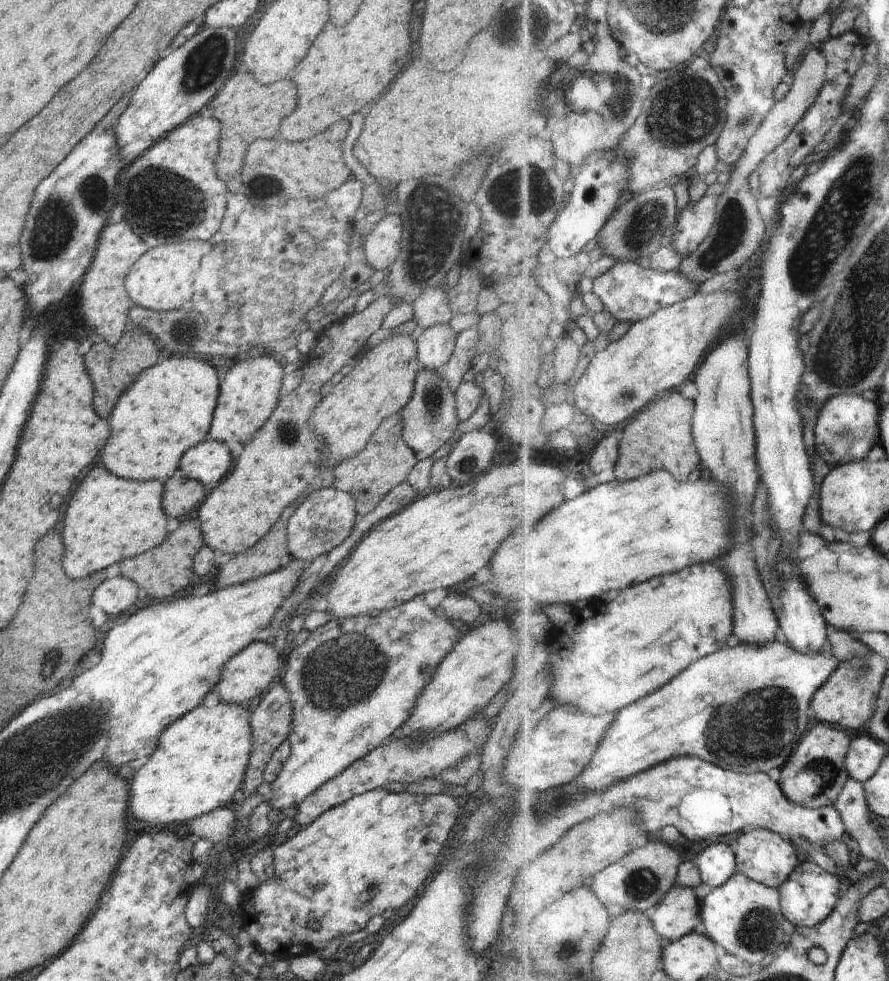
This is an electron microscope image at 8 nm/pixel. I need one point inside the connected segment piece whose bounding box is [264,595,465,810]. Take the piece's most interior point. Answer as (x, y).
(353, 683)

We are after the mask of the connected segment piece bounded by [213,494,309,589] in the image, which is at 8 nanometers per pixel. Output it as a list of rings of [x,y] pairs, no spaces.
[[[304,494],[304,496],[300,496],[298,500],[294,500],[290,506],[287,506],[274,523],[274,526],[266,533],[266,536],[260,539],[260,542],[248,548],[246,552],[236,554],[227,564],[222,565],[217,578],[215,578],[215,583],[213,583],[216,589],[240,584],[250,579],[260,578],[260,576],[264,574],[270,574],[270,572],[281,568],[282,558],[290,555],[286,538],[286,524],[288,524],[288,519],[294,514],[296,508],[302,504],[303,500],[308,498],[308,495],[309,494]]]

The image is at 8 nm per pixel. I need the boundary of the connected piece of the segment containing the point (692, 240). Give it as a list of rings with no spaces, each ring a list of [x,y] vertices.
[[[714,184],[702,202],[688,206],[676,226],[674,246],[682,256],[692,256],[716,224],[716,206],[726,186]]]

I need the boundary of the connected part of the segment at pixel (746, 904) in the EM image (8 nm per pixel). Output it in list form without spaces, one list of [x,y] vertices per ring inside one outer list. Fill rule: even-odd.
[[[740,870],[722,887],[705,898],[701,908],[702,922],[708,936],[727,953],[742,956],[750,964],[760,964],[768,954],[776,954],[784,942],[785,912],[782,911],[781,892],[775,887],[757,882]]]

